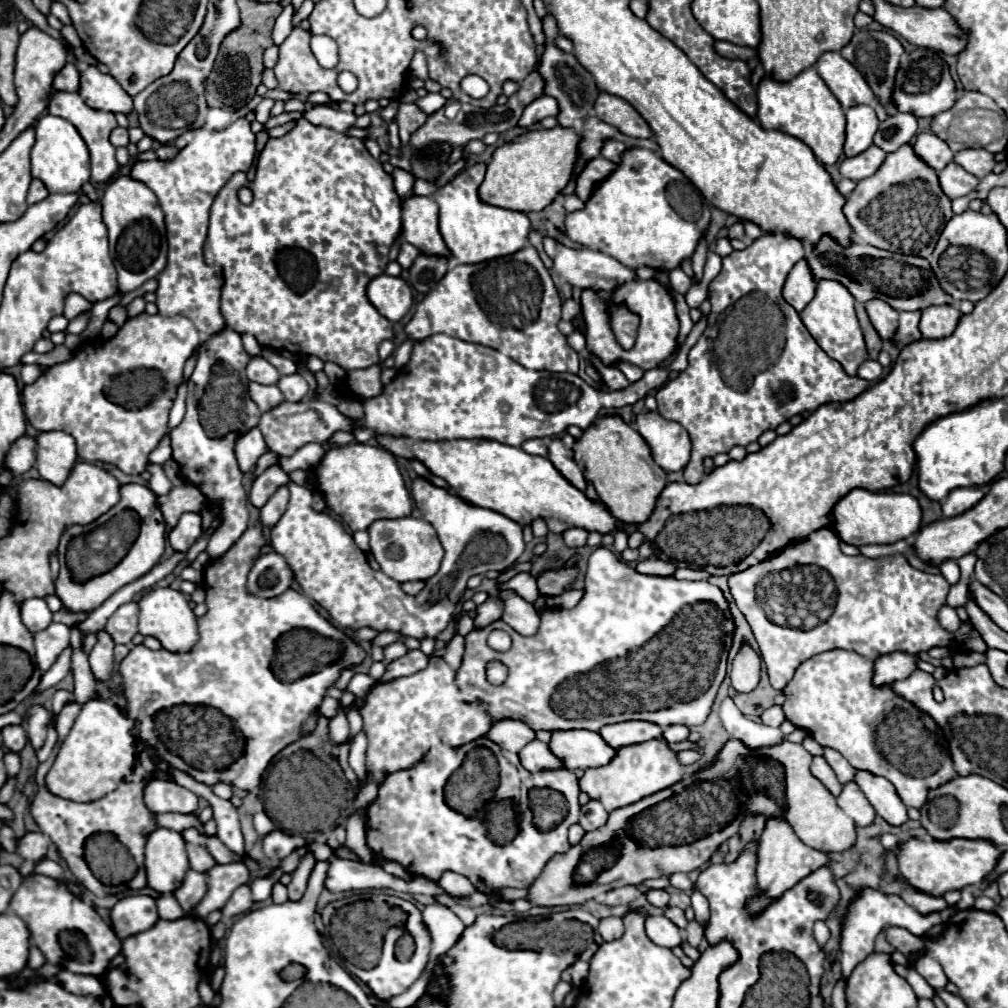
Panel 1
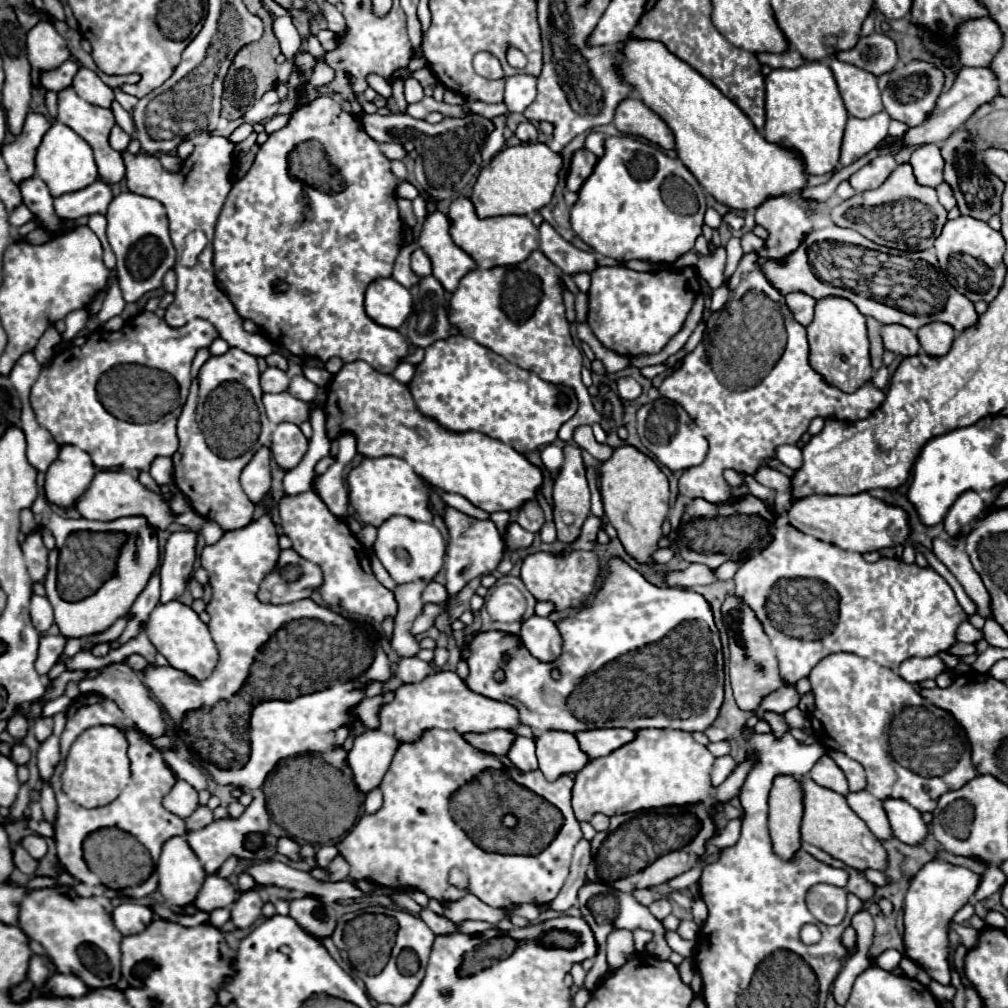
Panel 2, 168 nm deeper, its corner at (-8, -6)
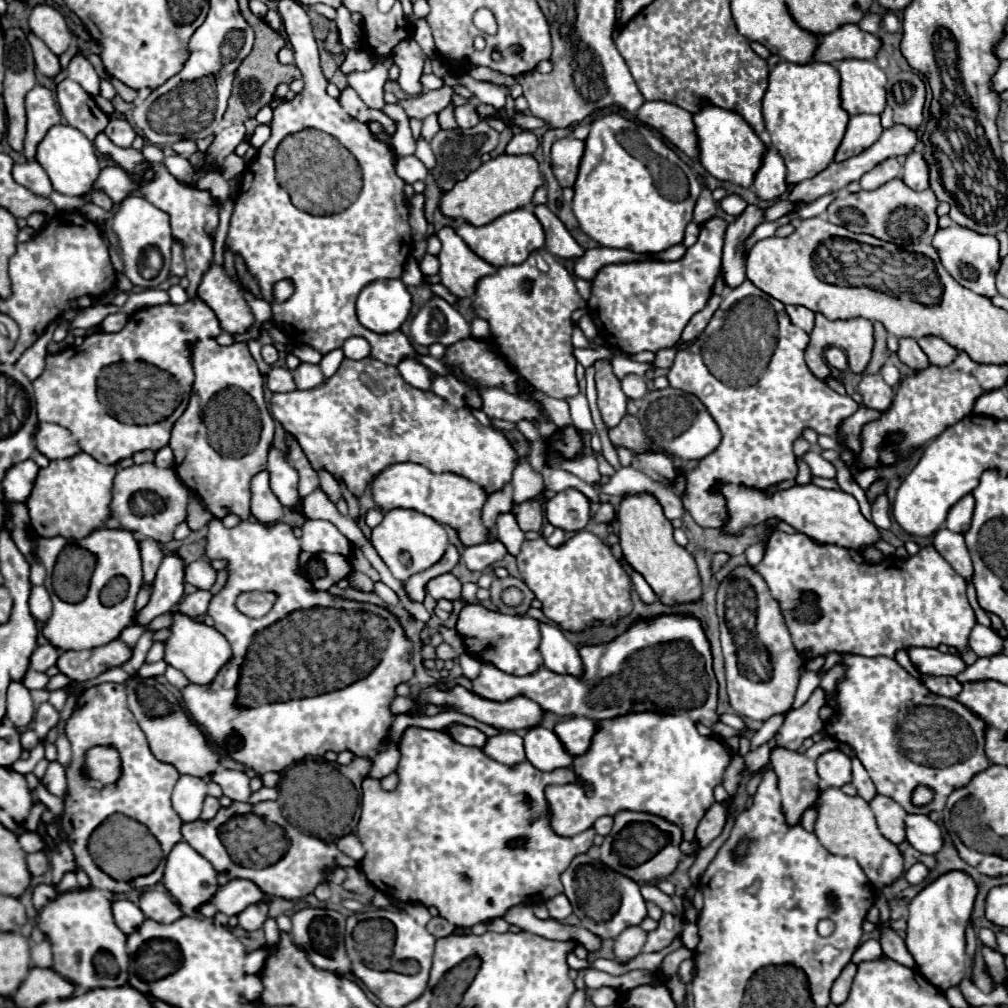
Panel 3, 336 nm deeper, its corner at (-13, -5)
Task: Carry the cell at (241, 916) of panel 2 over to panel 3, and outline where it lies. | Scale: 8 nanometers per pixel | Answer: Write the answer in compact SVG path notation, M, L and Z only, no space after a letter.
M265 902L253 904L253 906L245 908L237 918L239 918L239 926L245 928L247 932L259 930L263 926L263 922L267 920L267 904Z

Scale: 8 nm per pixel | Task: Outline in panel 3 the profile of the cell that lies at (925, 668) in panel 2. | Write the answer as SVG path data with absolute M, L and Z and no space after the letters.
M911 648L907 650L911 662L923 672L933 676L957 676L967 668L967 664L957 654L939 652L935 648Z

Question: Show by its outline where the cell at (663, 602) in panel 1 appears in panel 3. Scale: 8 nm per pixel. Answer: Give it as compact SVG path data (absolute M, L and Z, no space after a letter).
M661 616L657 620L651 620L651 622L643 622L643 620L637 620L627 632L623 632L617 640L609 642L609 644L603 644L603 646L583 646L579 648L579 654L583 658L583 666L585 666L585 674L581 678L575 678L575 676L561 676L561 674L555 674L547 668L539 668L535 674L531 676L511 676L511 674L505 674L501 670L497 670L495 666L491 664L483 664L481 666L481 674L473 680L473 692L485 700L495 700L495 702L505 702L505 700L511 700L515 696L527 696L531 700L535 700L545 712L555 712L559 716L589 716L591 720L607 720L607 718L615 718L615 716L623 716L627 712L645 712L645 710L653 710L653 712L679 712L679 710L691 710L691 720L693 722L699 722L699 724L705 724L705 726L713 726L719 716L715 712L717 708L717 680L715 680L715 674L713 674L713 668L711 668L711 650L709 650L709 642L705 638L705 632L699 624L697 618L691 618L691 616Z

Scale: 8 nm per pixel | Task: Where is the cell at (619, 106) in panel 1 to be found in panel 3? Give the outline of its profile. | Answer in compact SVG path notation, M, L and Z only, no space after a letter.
M645 102L637 118L653 128L657 128L669 142L673 142L687 156L695 158L699 154L699 138L695 134L693 114L671 104L671 102Z

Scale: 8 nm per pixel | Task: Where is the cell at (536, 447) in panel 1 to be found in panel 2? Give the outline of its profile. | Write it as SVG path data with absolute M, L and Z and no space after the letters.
M558 443L546 445L546 447L542 449L542 453L540 453L540 455L542 455L544 467L556 475L556 473L558 473L558 469L562 467L562 461L564 461L564 457L562 457L562 447L560 447Z

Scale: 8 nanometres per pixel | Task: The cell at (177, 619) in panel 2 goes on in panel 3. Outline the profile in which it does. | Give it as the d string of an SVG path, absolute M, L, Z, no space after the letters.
M173 614L171 636L165 642L165 662L181 670L191 684L209 684L217 672L231 660L231 646L223 634L207 624L199 624L185 614Z

